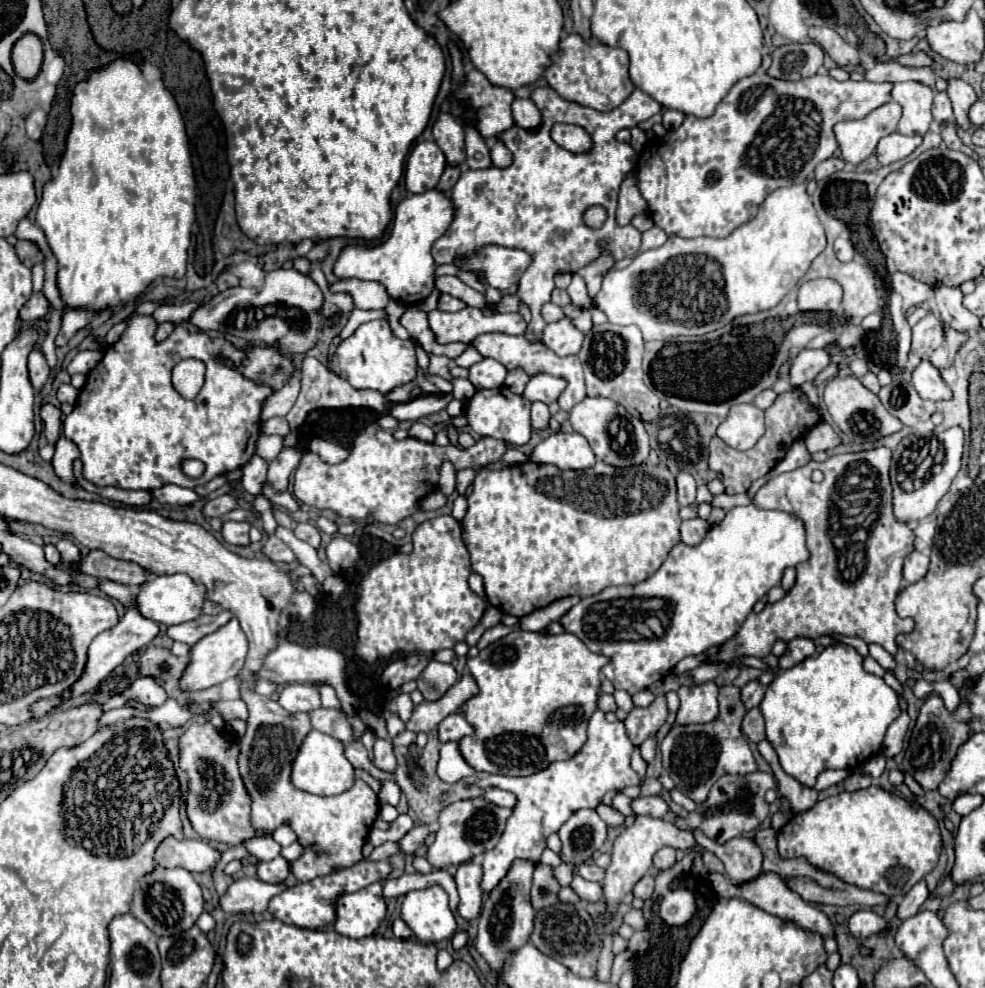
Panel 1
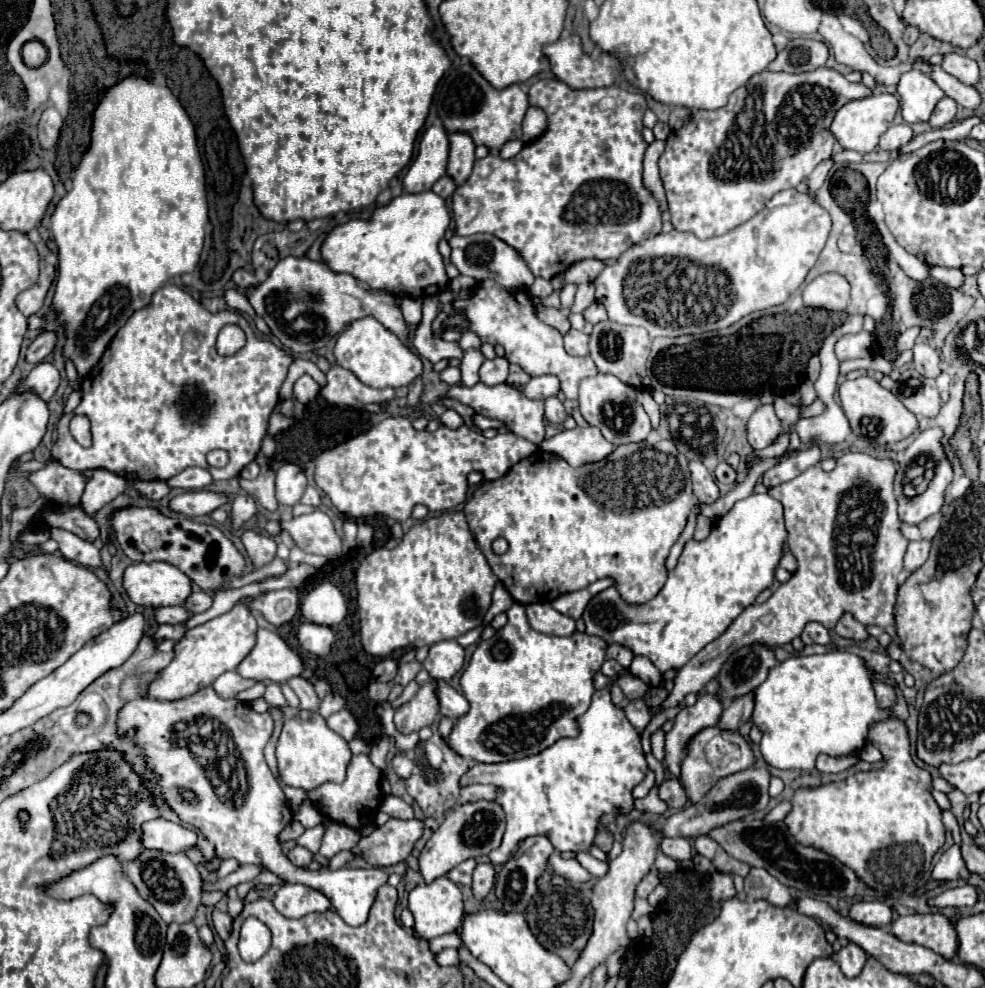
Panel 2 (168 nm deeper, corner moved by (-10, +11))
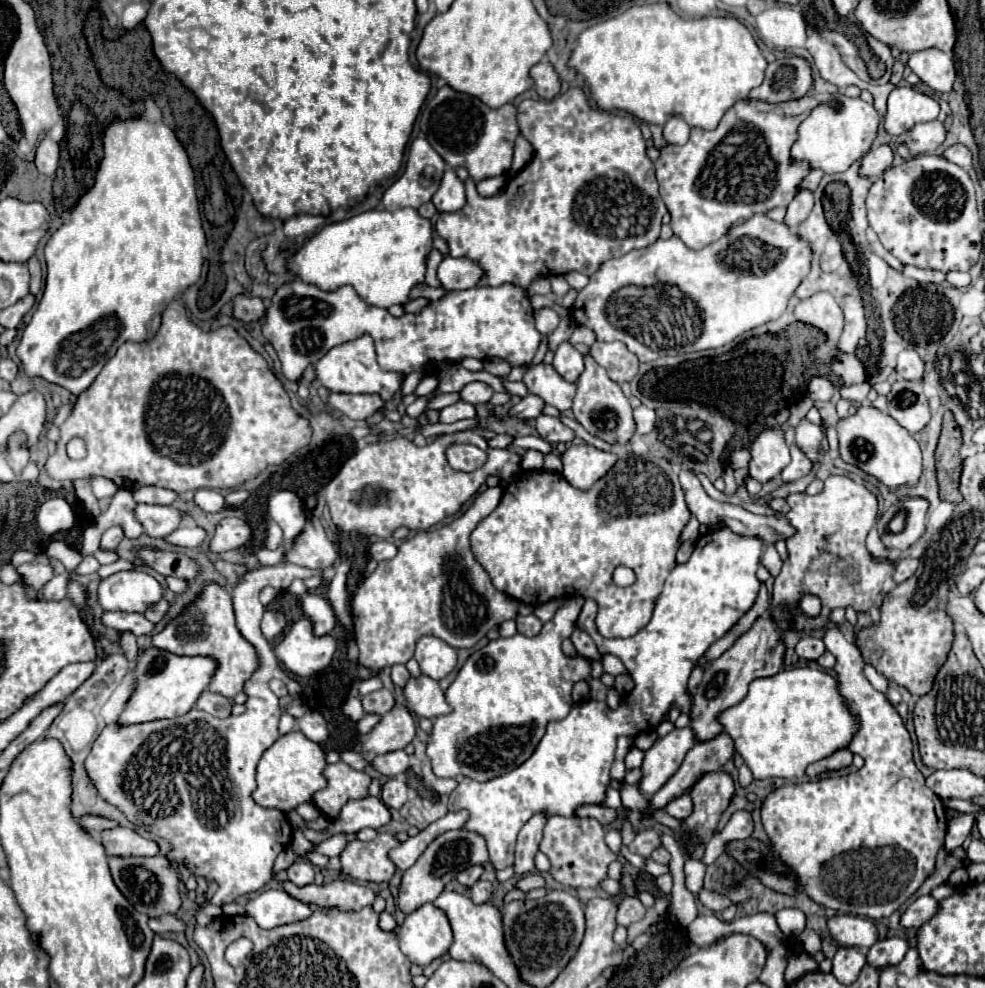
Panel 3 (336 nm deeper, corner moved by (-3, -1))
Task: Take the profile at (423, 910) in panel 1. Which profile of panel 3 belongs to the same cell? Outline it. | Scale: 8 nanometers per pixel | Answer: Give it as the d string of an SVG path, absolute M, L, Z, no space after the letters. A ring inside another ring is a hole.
M423 904L415 912L407 914L397 934L403 954L421 968L443 956L453 944L449 920L433 904Z

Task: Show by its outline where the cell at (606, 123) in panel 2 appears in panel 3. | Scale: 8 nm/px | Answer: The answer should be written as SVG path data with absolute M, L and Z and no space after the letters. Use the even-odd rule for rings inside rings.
M569 88L565 94L555 96L553 100L523 100L517 106L517 124L519 124L519 132L521 136L525 136L535 154L531 164L527 164L515 178L511 178L507 182L507 186L503 188L503 192L499 196L493 198L481 198L475 190L475 182L467 180L467 204L455 212L455 214L439 214L435 230L437 234L447 242L449 246L449 256L453 258L469 258L475 264L479 264L479 268L483 270L481 280L477 282L477 286L501 286L505 282L529 288L531 280L535 276L551 276L551 274L565 274L571 270L577 270L581 274L593 276L593 272L597 272L597 268L601 266L601 262L609 260L609 258L619 258L625 256L631 250L637 248L647 248L649 244L653 244L659 238L659 230L661 230L661 218L667 212L661 196L659 196L659 186L657 186L657 178L655 178L655 166L653 162L647 158L645 154L645 140L641 136L641 128L629 118L629 116L619 116L619 114L609 114L603 110L593 108L585 94L579 88Z

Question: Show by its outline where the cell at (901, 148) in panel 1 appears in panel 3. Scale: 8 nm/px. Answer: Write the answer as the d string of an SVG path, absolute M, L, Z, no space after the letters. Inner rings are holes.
M887 144L881 146L873 146L863 158L861 158L861 166L859 166L859 174L867 176L867 178L875 178L881 176L893 162L893 148Z

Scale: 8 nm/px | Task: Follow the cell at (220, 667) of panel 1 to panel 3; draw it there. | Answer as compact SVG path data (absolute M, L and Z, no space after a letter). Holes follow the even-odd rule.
M159 648L143 650L133 666L133 692L117 722L121 726L129 726L129 724L177 718L187 714L195 706L199 694L209 686L215 666L217 662L207 656L187 658L187 656L175 656L171 652L163 652Z

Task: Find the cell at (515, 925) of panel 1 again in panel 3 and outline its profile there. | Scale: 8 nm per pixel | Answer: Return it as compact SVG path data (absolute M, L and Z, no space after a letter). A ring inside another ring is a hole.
M537 812L535 816L531 816L527 820L527 824L521 828L521 832L517 836L517 850L515 850L515 864L513 866L519 876L527 874L535 866L533 858L539 850L537 844L541 842L545 822L547 822L545 812Z

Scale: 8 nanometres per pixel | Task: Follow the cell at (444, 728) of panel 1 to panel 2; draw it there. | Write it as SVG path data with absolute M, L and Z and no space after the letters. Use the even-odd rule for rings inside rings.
M438 680L438 698L440 698L440 714L450 720L458 720L470 708L468 700L444 680Z

